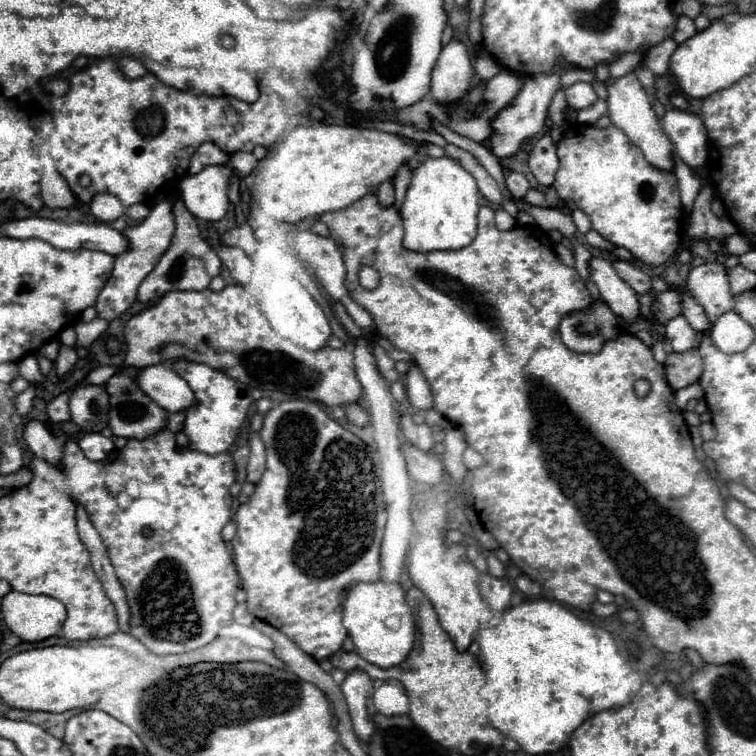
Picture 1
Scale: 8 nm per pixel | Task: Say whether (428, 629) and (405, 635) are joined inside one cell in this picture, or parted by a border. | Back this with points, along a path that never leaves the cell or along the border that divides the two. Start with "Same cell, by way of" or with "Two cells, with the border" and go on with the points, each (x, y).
Two cells, with the border (384, 669), (401, 665), (413, 650), (417, 636), (413, 611)

